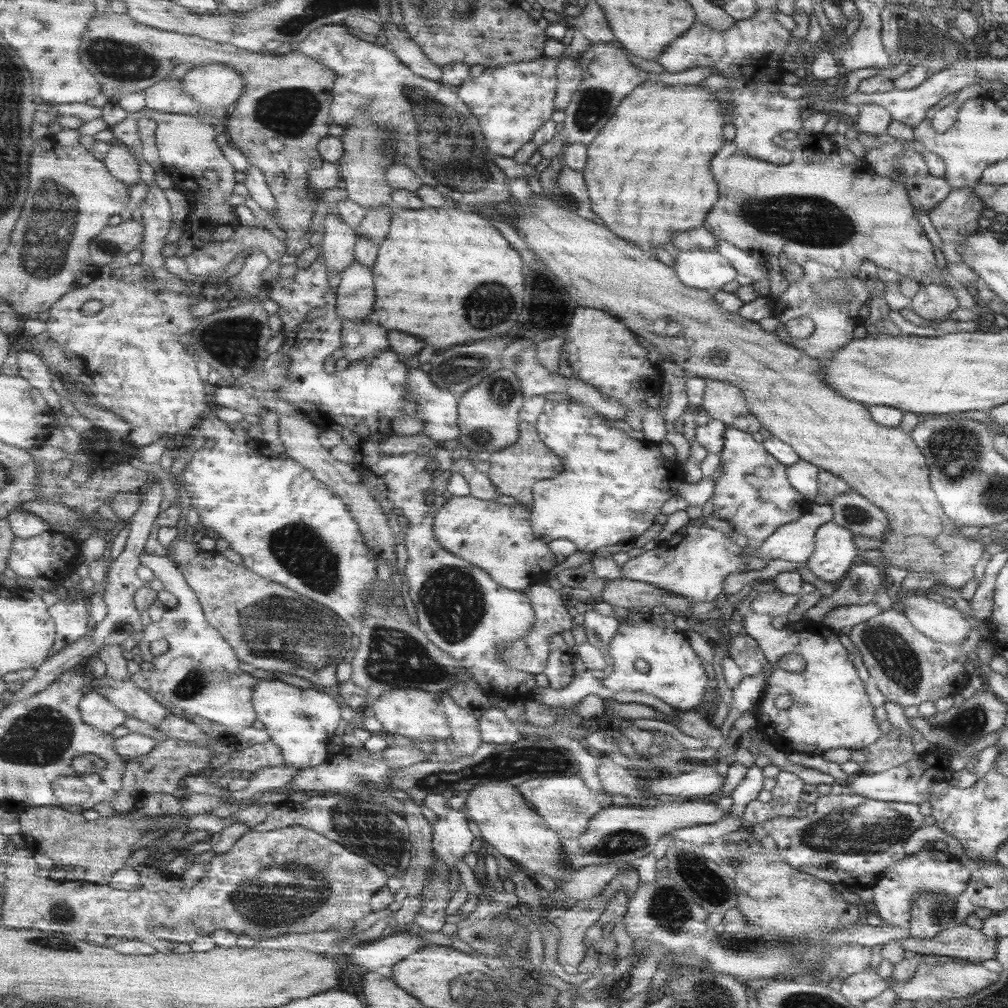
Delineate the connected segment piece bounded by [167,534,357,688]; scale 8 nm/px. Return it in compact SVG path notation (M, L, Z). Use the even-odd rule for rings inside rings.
M183 534L171 544L167 556L179 566L189 588L199 596L207 622L231 642L243 664L273 674L299 676L315 688L337 684L337 666L353 650L351 638L357 632L335 610L251 572L245 564L233 564L223 552L205 552Z

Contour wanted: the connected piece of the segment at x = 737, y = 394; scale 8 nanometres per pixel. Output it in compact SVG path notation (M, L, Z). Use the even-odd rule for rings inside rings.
M707 380L703 406L705 406L705 414L711 420L725 422L729 428L737 428L753 436L759 434L759 428L763 428L759 418L751 414L745 394L729 382Z

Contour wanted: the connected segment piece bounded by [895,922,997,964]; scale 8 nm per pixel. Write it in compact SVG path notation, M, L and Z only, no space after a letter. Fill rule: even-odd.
M963 922L949 926L927 940L899 938L895 942L903 948L903 952L909 950L913 954L933 954L939 960L969 960L971 964L981 964L983 960L995 958L997 946L997 938L983 938L979 930L973 930Z

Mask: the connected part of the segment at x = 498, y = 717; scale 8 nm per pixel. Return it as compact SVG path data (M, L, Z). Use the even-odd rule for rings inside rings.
M493 706L483 718L481 718L481 736L485 744L517 744L523 740L521 730L507 718L507 714Z

